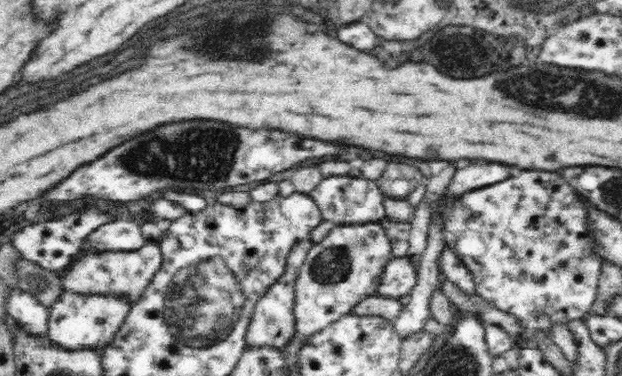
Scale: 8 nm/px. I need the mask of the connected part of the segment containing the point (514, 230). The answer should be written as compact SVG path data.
M522 172L516 178L471 190L456 200L444 224L444 237L450 248L470 269L475 293L494 308L507 312L519 322L520 332L534 347L546 337L553 342L553 328L578 321L591 312L597 297L602 261L597 258L591 234L585 226L585 210L576 201L574 190L554 172Z

